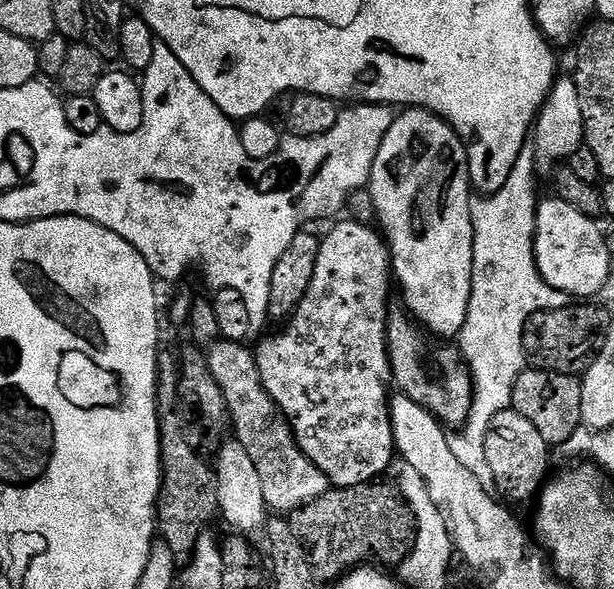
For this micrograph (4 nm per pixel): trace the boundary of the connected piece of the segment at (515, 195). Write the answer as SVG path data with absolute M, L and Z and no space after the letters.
M528 144L520 152L504 188L495 194L475 197L470 204L474 229L472 296L468 300L468 316L456 345L462 351L474 382L474 403L468 412L466 425L460 432L451 433L449 440L456 460L460 460L460 464L480 480L480 488L489 494L494 494L495 489L492 468L484 456L484 440L488 424L492 424L500 412L513 407L512 392L516 380L527 369L526 353L522 347L526 321L536 312L564 308L572 302L569 294L547 284L534 259L536 212L540 201L534 170L534 147Z

